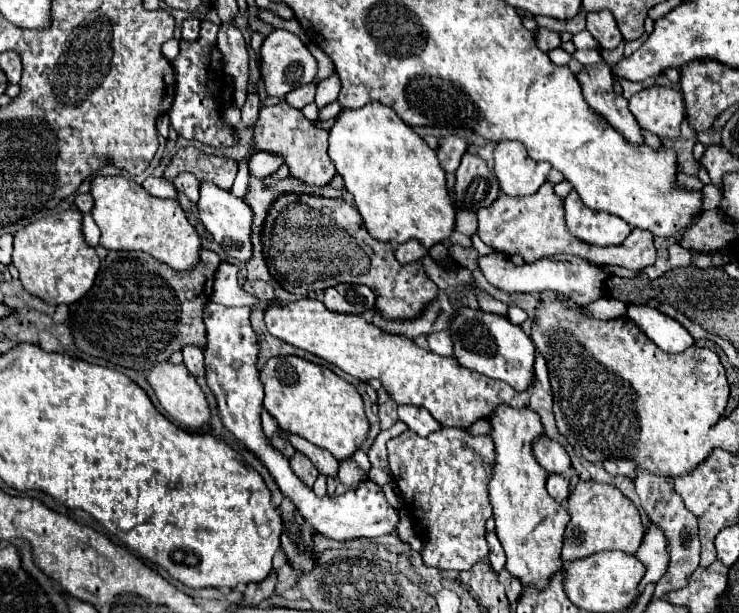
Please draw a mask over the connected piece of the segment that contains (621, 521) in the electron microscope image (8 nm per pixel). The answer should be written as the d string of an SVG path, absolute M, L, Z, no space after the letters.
M579 482L567 500L567 512L571 520L565 528L565 540L561 550L561 560L565 564L605 550L621 550L627 554L635 554L637 548L641 546L643 524L639 510L615 486L597 482Z

